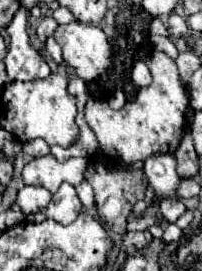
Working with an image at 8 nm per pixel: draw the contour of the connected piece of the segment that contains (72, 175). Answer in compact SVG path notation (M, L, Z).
M45 155L39 159L29 161L23 167L23 183L25 185L41 185L51 193L57 191L61 183L79 185L83 181L83 173L87 169L87 159L73 157L65 163L53 159L53 155Z

